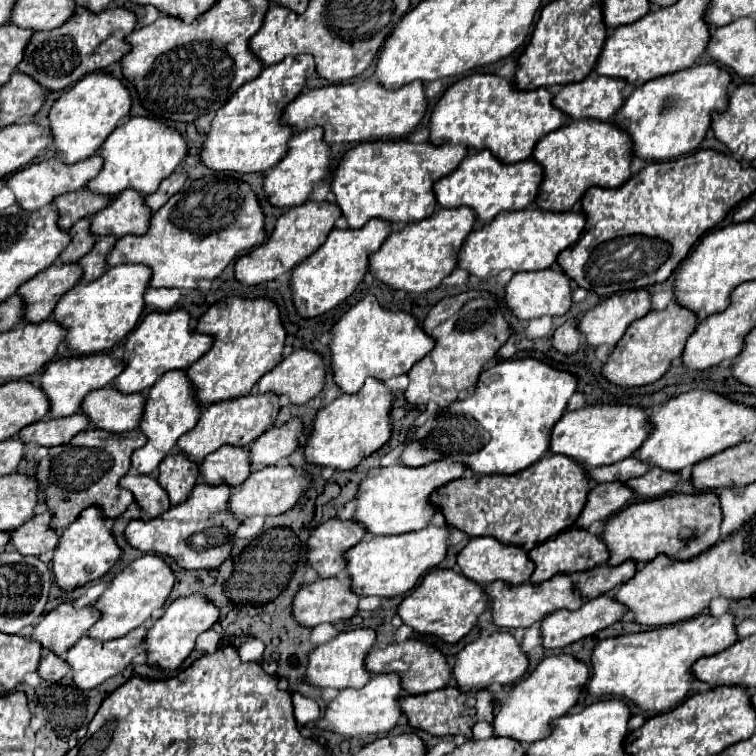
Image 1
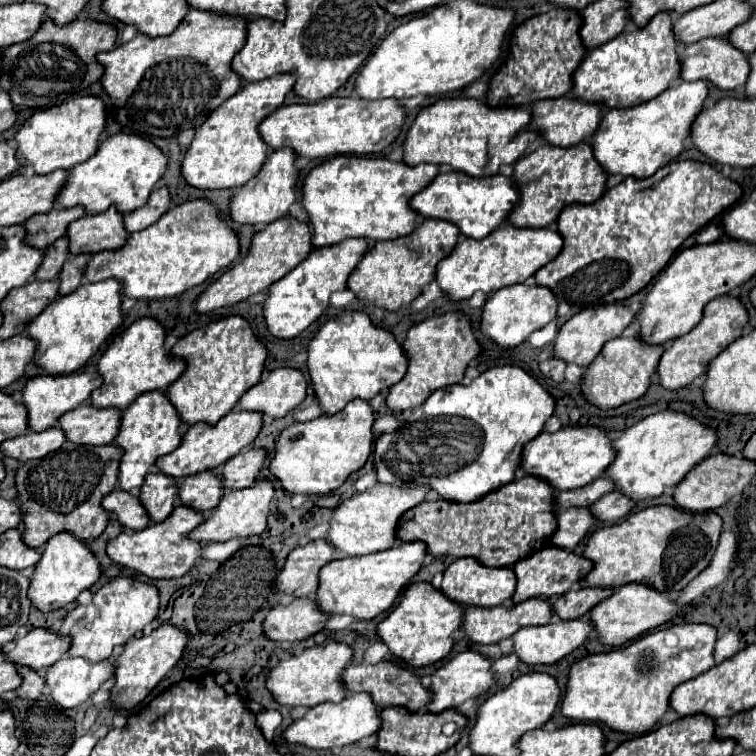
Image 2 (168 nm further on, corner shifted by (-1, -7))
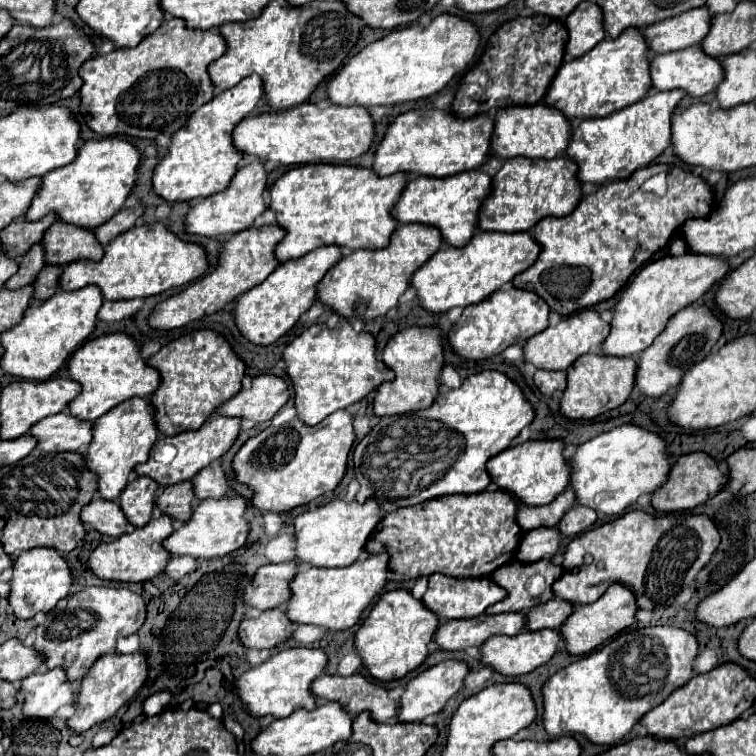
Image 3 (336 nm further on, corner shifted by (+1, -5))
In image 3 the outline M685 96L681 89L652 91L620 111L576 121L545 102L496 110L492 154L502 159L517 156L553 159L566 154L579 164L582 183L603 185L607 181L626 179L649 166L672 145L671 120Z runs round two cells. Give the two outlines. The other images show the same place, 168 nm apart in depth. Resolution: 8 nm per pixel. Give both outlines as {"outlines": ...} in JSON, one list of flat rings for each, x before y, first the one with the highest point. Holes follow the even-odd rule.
{"outlines":[[[670,89,669,92,652,91,633,105,607,116,576,120,566,155,579,164,580,181,603,185,607,181,629,178,635,171,649,166,672,145,671,120,678,111,677,105,685,96,681,89]],[[545,102,496,110,493,116,492,154,493,157,502,159,517,156,553,159,564,155,569,147,575,124,567,114,550,107]]]}

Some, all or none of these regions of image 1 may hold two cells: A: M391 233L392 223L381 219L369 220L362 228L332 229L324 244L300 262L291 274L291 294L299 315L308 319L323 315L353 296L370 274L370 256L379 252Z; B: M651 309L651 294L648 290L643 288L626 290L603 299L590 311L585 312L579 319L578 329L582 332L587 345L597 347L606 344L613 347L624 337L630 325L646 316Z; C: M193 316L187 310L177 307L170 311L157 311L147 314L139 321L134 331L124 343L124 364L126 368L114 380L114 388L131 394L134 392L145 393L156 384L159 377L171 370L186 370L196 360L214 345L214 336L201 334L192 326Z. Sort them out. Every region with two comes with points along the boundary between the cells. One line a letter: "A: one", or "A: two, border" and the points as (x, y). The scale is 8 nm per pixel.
A: one
B: one
C: one

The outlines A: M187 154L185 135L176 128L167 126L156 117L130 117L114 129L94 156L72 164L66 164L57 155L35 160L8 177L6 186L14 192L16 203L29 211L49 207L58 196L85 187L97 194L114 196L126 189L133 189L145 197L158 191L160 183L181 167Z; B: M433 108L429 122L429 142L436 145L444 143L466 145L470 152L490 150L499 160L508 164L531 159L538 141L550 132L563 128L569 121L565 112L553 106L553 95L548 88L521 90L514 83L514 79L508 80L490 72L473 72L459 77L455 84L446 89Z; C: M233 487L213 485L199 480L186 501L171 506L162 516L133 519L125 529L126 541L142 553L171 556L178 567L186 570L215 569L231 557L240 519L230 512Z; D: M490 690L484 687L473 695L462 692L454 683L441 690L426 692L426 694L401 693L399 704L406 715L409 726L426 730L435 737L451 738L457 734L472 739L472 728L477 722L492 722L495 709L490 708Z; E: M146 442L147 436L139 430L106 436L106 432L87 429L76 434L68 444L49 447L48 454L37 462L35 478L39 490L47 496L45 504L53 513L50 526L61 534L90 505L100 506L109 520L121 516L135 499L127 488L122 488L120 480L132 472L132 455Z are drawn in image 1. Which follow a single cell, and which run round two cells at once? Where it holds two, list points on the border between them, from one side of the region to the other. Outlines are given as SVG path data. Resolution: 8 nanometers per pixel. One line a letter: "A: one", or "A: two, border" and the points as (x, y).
A: two, border (100, 152), (102, 159), (101, 169), (87, 186)
B: one
C: one
D: one
E: one

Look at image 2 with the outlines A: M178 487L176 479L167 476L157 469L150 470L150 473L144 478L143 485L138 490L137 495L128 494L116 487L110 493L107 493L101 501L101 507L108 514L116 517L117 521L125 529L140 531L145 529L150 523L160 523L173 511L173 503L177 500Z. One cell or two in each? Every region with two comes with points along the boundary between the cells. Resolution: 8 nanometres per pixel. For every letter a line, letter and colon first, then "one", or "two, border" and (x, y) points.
A: two, border (137, 495), (138, 501), (151, 522)

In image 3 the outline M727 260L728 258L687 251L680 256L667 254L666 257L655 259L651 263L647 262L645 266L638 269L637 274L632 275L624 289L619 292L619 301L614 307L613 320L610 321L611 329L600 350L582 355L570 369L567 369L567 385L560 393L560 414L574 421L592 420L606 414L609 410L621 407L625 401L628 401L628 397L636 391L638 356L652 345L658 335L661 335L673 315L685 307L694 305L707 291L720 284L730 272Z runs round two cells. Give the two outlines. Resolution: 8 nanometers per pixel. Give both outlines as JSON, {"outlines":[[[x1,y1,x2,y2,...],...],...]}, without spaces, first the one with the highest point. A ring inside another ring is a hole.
{"outlines":[[[685,252,684,255,655,259,638,269,624,289,619,292,619,301,614,307,609,335,601,344,600,353,614,357,638,358,655,341,669,320,681,309,692,306,712,287,717,287,729,274,728,258]],[[600,351,582,355,567,369,567,385,560,393,560,414,574,421,592,420,621,407,636,391,637,367,638,360,634,357,614,357]]]}

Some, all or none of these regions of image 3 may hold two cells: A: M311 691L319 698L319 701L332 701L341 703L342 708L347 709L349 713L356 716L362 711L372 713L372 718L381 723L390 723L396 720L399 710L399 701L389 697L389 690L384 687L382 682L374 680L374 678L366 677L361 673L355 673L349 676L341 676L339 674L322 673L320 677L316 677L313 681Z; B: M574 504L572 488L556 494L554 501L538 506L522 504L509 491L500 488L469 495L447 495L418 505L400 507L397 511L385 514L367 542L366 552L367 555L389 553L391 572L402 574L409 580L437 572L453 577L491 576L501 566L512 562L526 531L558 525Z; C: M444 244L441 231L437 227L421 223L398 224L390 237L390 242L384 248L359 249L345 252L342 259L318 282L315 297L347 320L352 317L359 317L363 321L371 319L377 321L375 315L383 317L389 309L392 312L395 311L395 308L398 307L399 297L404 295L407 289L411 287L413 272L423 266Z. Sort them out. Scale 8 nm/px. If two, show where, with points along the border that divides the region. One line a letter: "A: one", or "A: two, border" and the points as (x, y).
A: one
B: two, border (521, 503), (516, 512), (516, 522), (524, 533)
C: one

